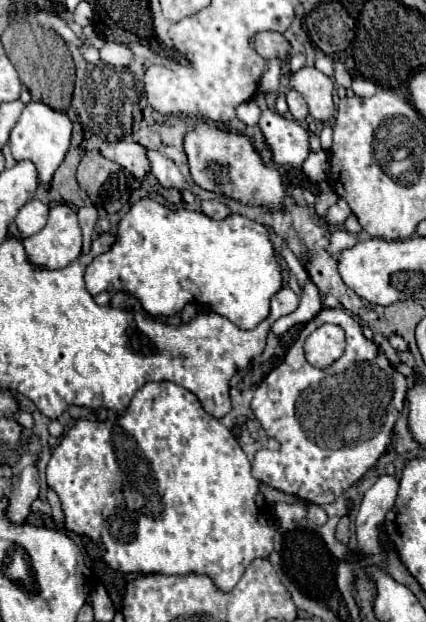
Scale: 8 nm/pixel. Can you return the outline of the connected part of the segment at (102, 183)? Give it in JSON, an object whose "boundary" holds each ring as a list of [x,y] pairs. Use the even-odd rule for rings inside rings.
{"boundary":[[[88,151],[76,173],[80,189],[88,193],[96,207],[106,209],[108,213],[124,211],[124,203],[128,199],[126,195],[130,195],[120,191],[120,177],[112,177],[114,173],[118,173],[116,165],[104,159],[98,151]]]}

